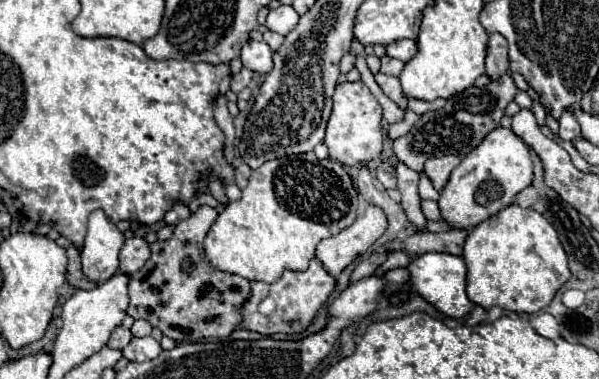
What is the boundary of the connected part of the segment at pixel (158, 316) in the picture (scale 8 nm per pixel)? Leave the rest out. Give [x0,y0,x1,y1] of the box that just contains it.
[128,206,250,342]

